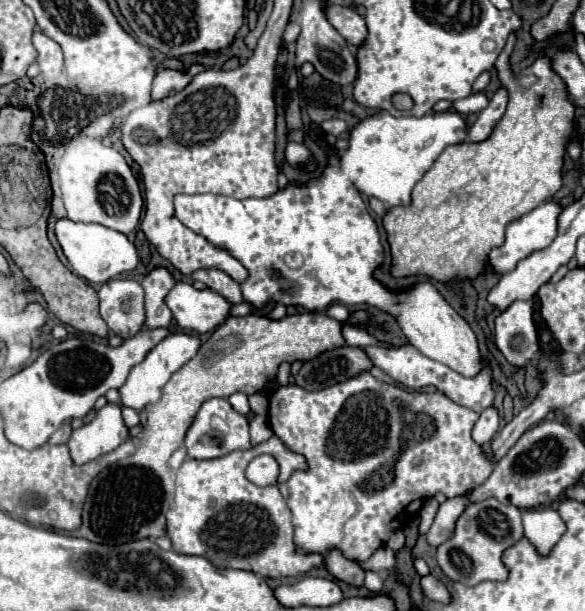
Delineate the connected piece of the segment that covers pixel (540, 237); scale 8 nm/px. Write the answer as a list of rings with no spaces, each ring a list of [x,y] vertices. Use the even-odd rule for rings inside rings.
[[[551,200],[509,224],[505,244],[491,250],[489,254],[491,266],[497,272],[505,274],[511,272],[515,264],[527,258],[531,252],[547,248],[547,244],[551,244],[551,240],[555,240],[557,236],[555,220],[559,220],[559,212],[563,212],[563,206]]]

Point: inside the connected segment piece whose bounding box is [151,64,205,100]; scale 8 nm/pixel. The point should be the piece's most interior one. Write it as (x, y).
(167, 82)

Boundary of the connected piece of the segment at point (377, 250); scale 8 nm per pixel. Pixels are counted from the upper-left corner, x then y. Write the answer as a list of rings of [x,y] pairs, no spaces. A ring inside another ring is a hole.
[[[329,158],[329,164],[321,178],[309,180],[307,186],[287,186],[269,198],[247,198],[235,200],[217,194],[195,194],[175,196],[175,216],[193,232],[205,236],[211,244],[229,250],[249,272],[247,280],[241,284],[243,298],[255,308],[261,308],[269,300],[279,304],[303,306],[311,312],[323,312],[331,304],[369,304],[397,318],[401,330],[409,342],[427,358],[455,368],[461,376],[475,376],[479,372],[479,346],[471,326],[445,302],[437,288],[429,282],[419,282],[415,288],[403,294],[387,292],[377,280],[373,280],[373,270],[383,260],[383,246],[379,230],[367,212],[359,190],[341,172],[339,162]]]

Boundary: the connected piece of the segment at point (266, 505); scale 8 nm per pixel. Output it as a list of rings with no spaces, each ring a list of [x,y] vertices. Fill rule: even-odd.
[[[271,436],[267,442],[261,442],[249,450],[229,452],[227,456],[213,458],[213,460],[185,460],[183,466],[177,470],[175,480],[175,502],[173,510],[167,512],[167,536],[171,540],[173,552],[189,554],[189,556],[203,556],[211,560],[217,568],[239,568],[239,570],[251,570],[263,578],[283,578],[283,576],[301,576],[309,570],[323,564],[325,556],[319,556],[317,552],[311,552],[311,556],[303,556],[301,552],[295,552],[293,542],[293,524],[291,524],[291,510],[287,508],[283,496],[277,488],[261,488],[251,484],[245,478],[247,464],[259,456],[259,454],[271,454],[279,462],[279,480],[285,482],[295,470],[307,470],[307,460],[303,454],[291,452],[277,436]]]

